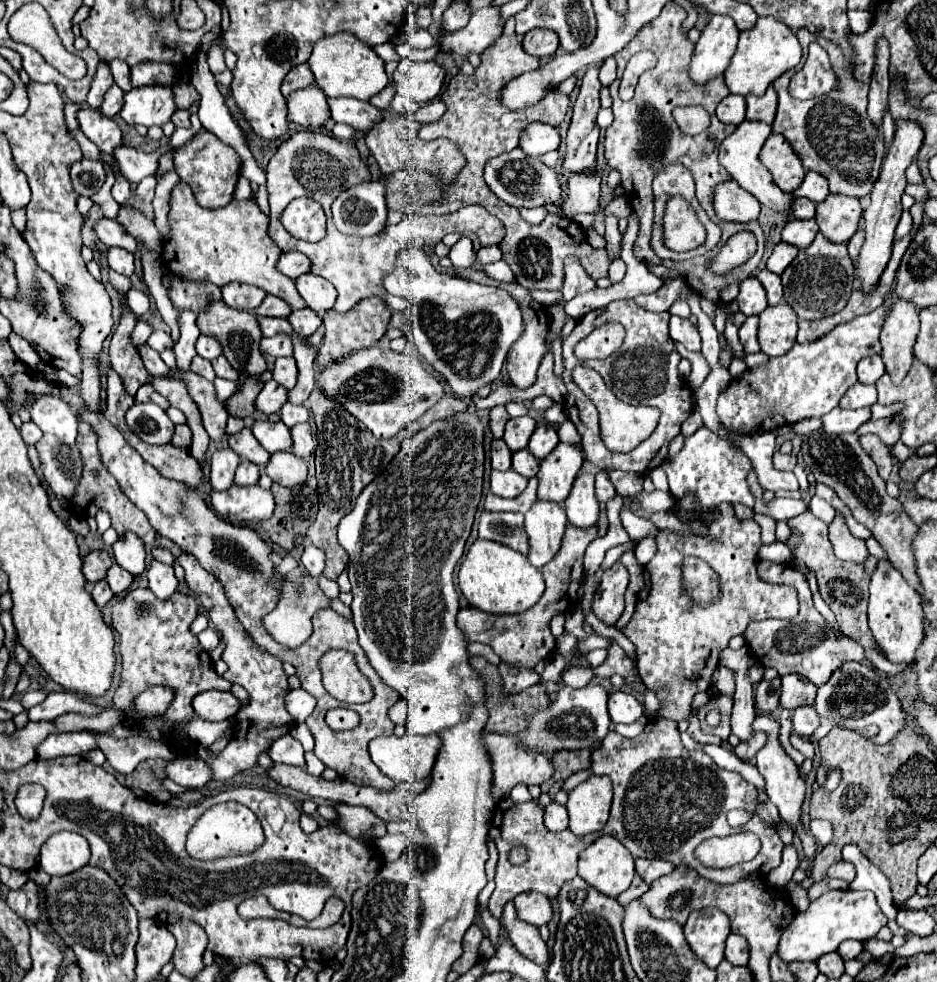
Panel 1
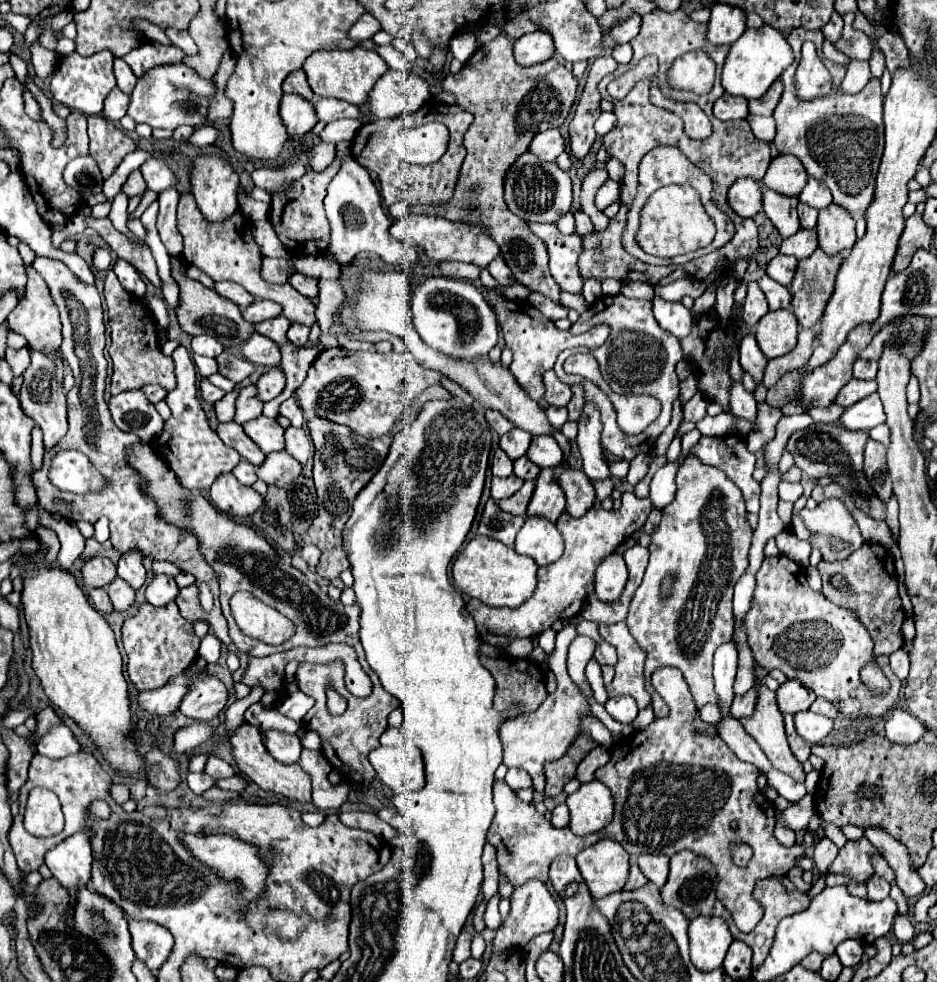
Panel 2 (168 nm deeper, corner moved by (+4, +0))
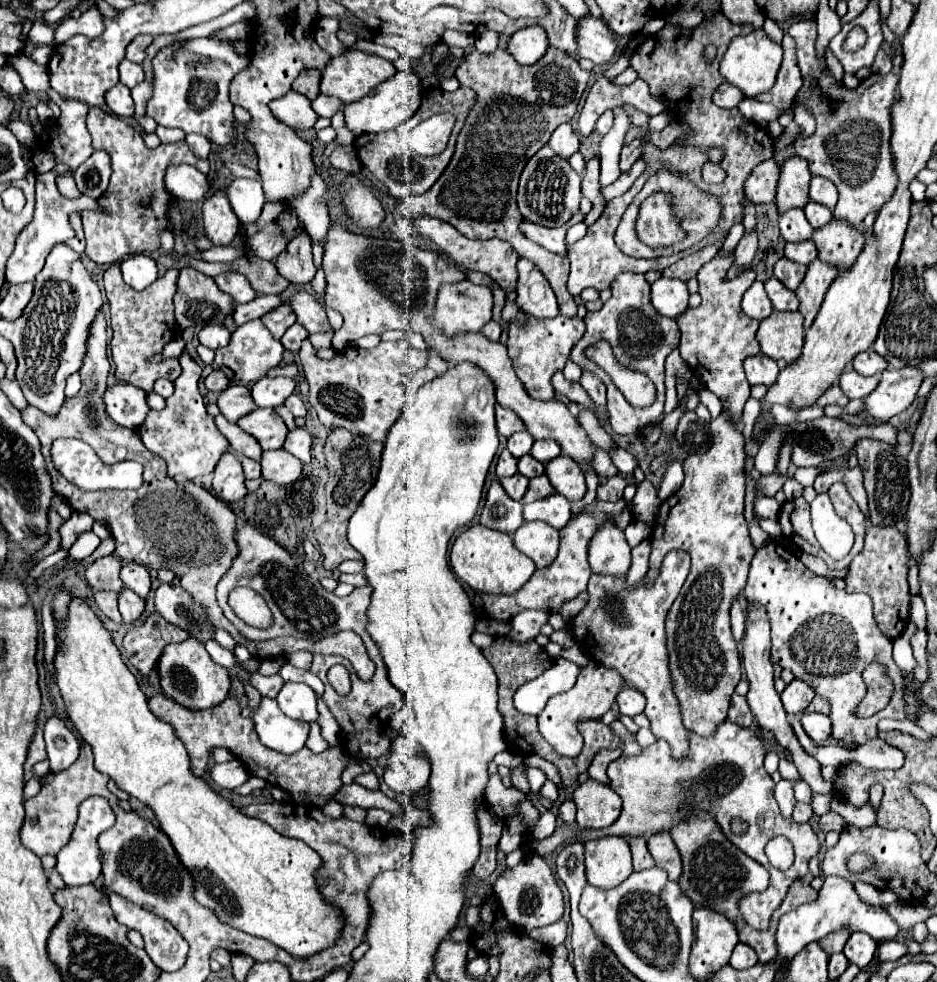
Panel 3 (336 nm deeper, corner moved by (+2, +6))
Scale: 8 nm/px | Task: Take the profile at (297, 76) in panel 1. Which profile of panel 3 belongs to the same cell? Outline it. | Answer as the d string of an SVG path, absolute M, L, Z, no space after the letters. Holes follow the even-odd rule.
M305 68L293 82L293 90L307 96L309 100L315 100L319 96L319 82L321 82L321 70Z

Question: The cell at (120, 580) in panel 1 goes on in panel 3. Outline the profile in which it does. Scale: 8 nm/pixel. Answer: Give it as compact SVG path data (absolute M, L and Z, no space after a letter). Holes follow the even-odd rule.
M127 588L119 594L119 612L123 616L125 624L135 622L145 610L145 600L139 598L135 592L129 592Z

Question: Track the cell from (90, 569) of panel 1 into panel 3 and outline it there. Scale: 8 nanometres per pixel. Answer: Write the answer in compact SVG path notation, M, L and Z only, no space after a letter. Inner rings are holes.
M105 556L95 560L91 566L85 570L85 578L93 590L111 590L111 592L121 592L123 584L119 578L123 562L115 556Z

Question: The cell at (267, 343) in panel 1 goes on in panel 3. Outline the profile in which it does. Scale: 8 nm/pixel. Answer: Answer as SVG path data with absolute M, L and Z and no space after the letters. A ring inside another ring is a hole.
M253 320L249 324L239 326L233 336L231 342L225 348L217 348L215 350L215 360L213 360L213 368L229 368L233 372L233 378L239 382L257 382L259 378L267 376L267 372L271 368L277 368L283 360L283 344L279 340L275 340L271 336L271 332L265 328L265 324L261 320Z

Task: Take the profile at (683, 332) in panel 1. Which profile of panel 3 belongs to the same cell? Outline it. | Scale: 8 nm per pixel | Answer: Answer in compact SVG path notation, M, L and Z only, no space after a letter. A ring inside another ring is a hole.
M659 278L651 284L651 302L657 312L663 316L675 318L687 308L689 290L683 280L677 278Z

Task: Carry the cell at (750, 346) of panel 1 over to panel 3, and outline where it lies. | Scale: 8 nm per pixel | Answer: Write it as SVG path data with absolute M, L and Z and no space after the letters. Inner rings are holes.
M751 356L745 360L745 374L751 386L755 384L763 384L763 386L771 386L777 380L779 368L775 360L769 360L767 356Z

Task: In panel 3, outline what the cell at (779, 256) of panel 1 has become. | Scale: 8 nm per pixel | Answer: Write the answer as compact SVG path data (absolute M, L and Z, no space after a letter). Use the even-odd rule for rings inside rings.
M781 258L777 264L775 264L775 278L785 284L789 290L797 290L797 286L801 284L805 272L807 272L807 266L801 266L801 264L795 264L787 258Z

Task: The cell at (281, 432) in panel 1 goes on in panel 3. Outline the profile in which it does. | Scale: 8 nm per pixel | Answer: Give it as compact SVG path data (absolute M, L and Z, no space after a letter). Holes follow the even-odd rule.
M257 408L241 416L241 420L237 420L237 426L251 434L263 450L279 450L289 432L275 408Z

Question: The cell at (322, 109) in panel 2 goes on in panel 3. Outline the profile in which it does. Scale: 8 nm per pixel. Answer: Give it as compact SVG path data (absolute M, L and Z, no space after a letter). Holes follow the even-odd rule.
M319 94L319 96L311 102L311 106L313 106L313 110L315 110L321 118L331 118L331 116L339 110L339 106L343 106L343 102L341 102L341 100L335 100L333 96L323 96L323 94Z

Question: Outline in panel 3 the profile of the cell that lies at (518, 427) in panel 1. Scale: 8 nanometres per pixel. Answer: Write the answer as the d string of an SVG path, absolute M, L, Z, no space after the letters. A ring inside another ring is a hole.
M517 432L517 434L509 436L509 440L507 440L507 450L509 450L517 460L519 460L521 456L529 454L531 446L533 446L533 436L529 436L529 432Z

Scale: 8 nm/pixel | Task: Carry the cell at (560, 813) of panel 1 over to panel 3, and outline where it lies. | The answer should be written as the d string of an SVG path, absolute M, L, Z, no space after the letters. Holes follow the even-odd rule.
M565 800L565 802L559 806L559 818L561 818L565 824L573 824L573 822L575 822L575 802L573 802L573 800Z

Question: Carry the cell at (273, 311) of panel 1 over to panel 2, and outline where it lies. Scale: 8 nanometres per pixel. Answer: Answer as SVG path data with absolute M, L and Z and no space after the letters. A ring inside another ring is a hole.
M255 300L249 308L243 310L243 318L247 318L247 322L257 324L269 318L277 318L281 314L281 306L271 302L271 300Z

